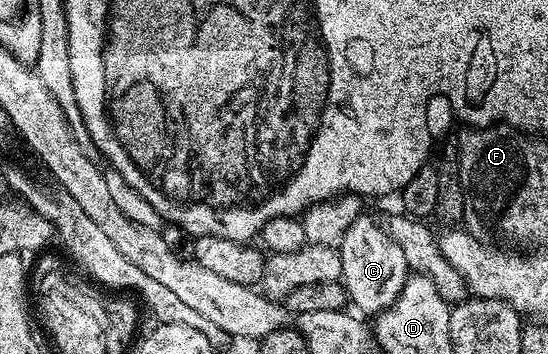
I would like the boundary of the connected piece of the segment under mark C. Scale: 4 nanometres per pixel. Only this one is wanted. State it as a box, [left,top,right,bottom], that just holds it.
[338,213,410,317]

